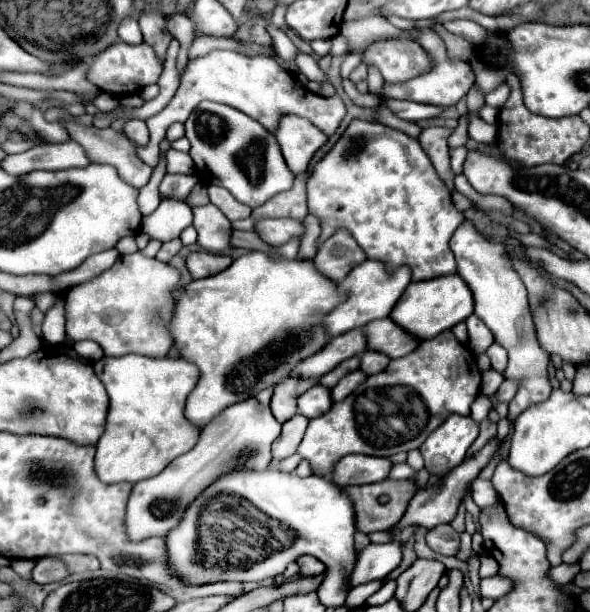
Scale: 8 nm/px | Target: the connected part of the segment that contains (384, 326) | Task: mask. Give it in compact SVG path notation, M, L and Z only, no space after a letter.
M389 317L367 323L363 327L363 333L367 339L367 351L379 351L379 353L387 355L389 359L403 357L419 345L419 341L415 337L407 335Z

